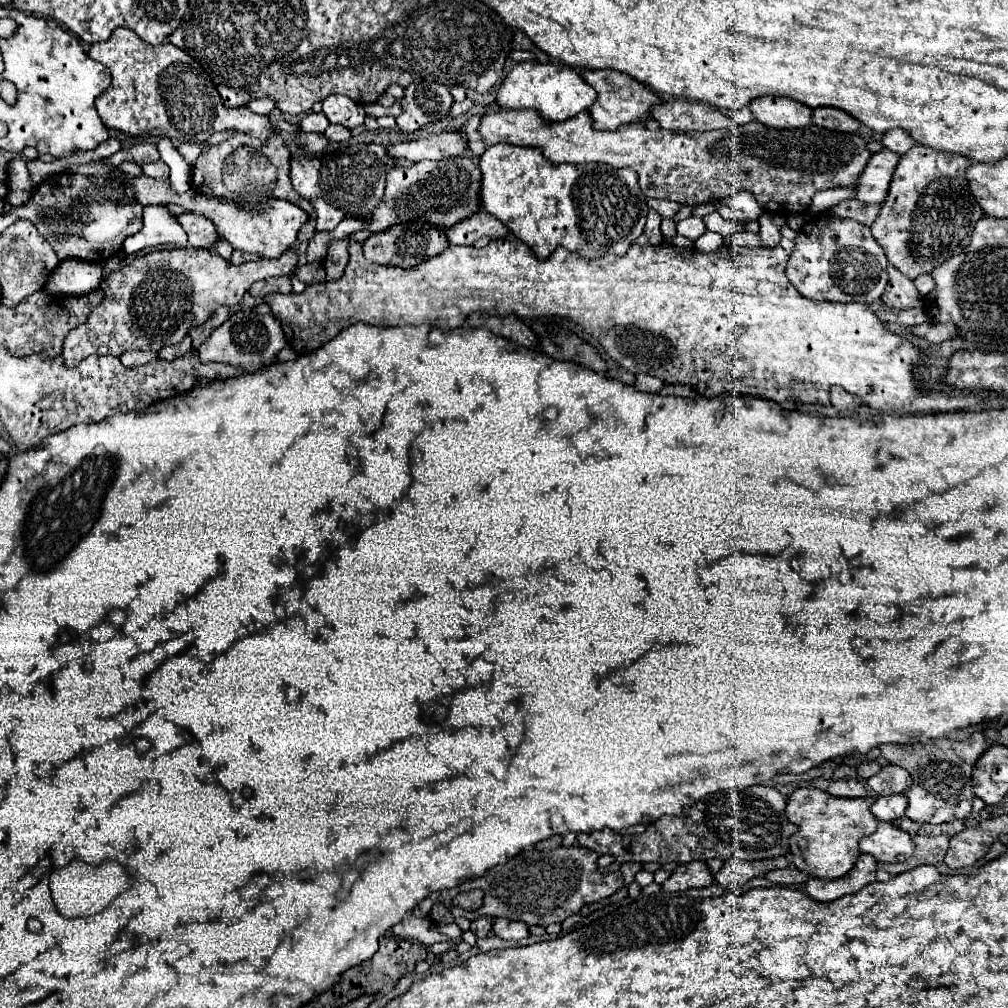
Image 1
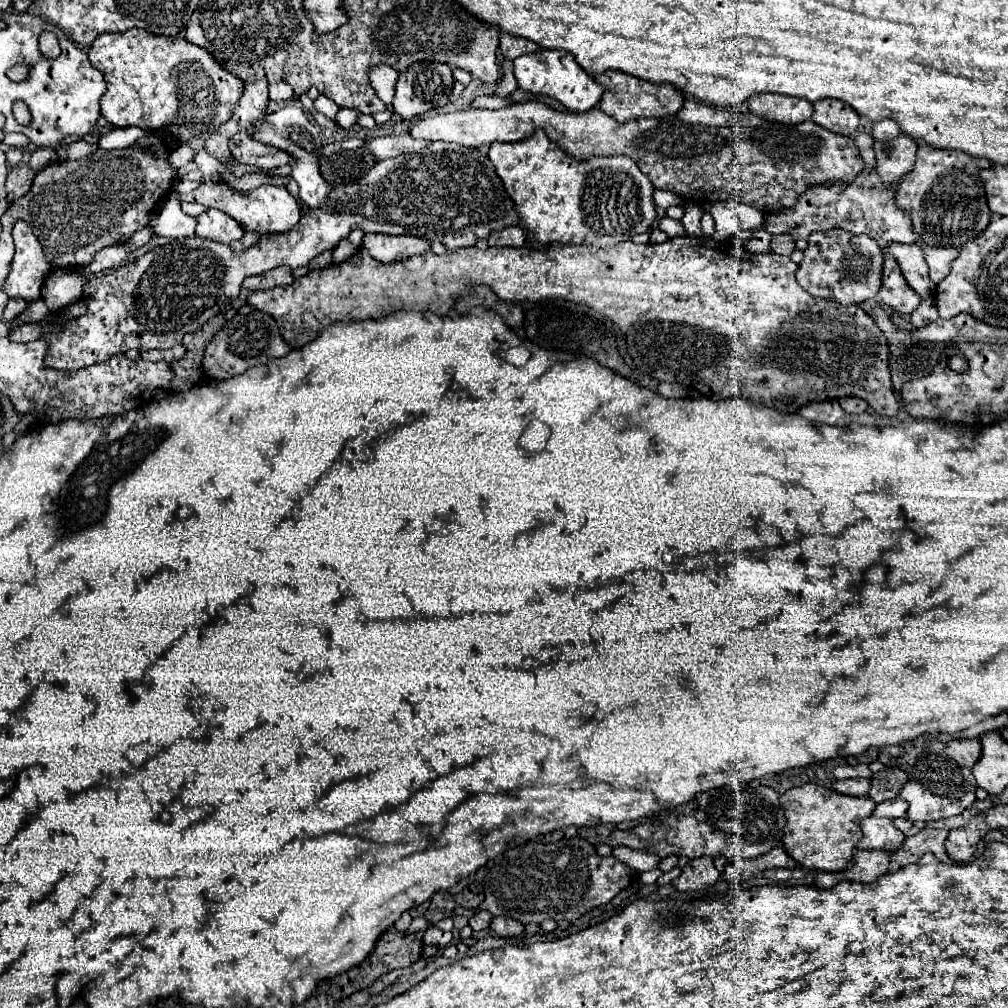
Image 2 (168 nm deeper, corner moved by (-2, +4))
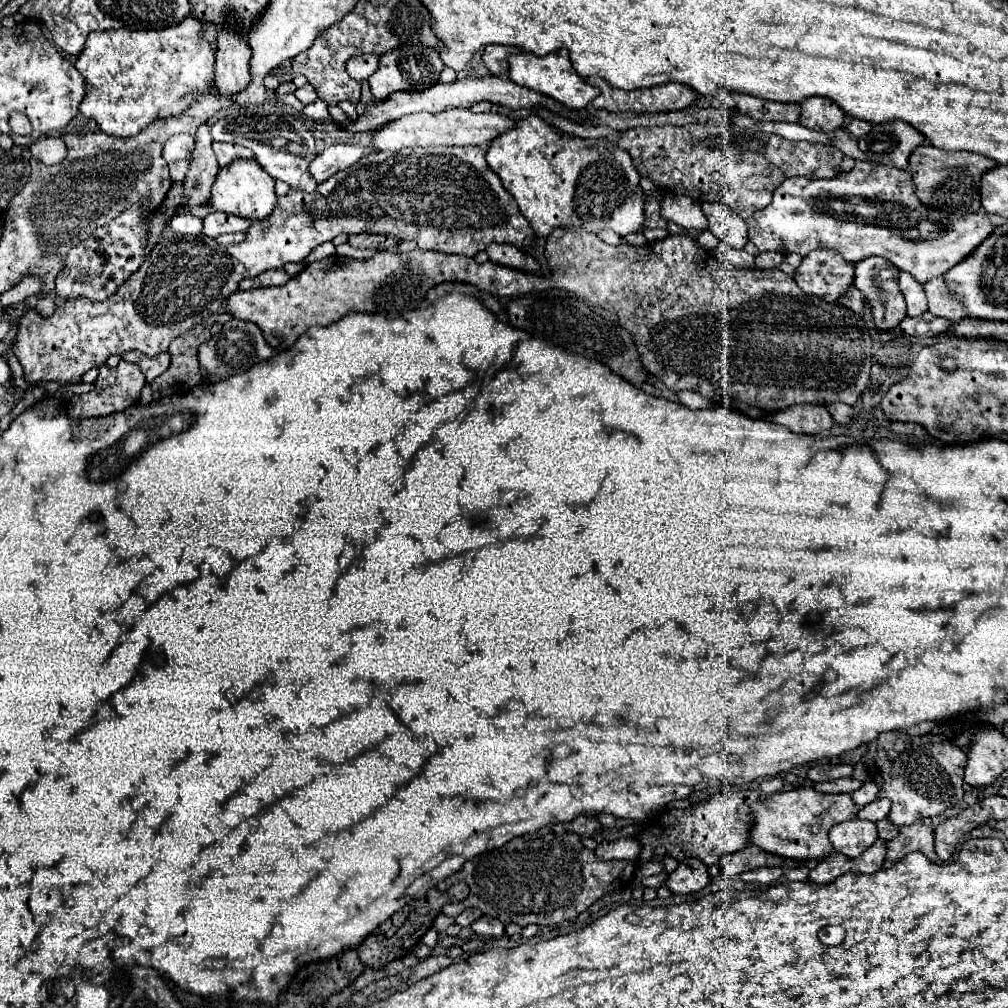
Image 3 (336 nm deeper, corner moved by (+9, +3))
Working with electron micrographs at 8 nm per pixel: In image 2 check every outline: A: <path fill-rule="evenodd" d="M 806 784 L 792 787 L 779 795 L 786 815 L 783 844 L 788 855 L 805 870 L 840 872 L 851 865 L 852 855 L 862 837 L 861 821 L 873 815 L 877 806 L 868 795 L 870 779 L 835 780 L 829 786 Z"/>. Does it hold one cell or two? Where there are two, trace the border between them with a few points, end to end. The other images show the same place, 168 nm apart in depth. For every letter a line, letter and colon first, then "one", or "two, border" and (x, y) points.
A: two, border (829, 785), (840, 793), (866, 796)

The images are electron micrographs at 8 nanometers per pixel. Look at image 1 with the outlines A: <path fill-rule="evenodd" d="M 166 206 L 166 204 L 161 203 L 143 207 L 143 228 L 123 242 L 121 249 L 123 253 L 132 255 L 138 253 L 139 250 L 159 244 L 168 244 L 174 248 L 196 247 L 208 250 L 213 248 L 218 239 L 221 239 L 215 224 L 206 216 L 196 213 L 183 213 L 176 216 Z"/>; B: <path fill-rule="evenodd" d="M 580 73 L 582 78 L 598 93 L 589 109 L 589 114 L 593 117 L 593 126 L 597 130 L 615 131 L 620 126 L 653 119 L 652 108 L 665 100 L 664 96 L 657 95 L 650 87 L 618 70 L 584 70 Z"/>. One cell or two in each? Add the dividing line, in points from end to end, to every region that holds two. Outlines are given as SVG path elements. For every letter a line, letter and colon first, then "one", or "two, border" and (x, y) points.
A: two, border (177, 216), (176, 219), (187, 236), (189, 246)
B: one

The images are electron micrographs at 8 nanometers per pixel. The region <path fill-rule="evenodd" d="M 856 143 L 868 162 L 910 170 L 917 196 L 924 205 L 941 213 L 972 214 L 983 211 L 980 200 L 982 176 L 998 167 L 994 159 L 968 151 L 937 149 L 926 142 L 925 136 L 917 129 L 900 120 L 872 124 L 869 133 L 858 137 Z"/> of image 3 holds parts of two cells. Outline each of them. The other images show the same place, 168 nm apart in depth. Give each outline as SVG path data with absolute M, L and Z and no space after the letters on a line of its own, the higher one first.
M900 120L872 124L869 133L856 139L858 149L865 153L868 162L897 169L908 169L914 149L925 142L925 136Z
M929 142L916 147L909 159L917 196L924 205L935 210L952 214L972 214L982 212L980 188L982 176L986 171L998 167L994 159L968 151L943 151Z

